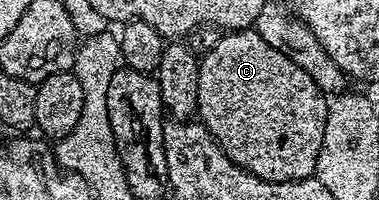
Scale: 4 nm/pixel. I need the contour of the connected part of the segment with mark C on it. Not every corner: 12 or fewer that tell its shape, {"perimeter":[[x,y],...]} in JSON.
{"perimeter":[[254,28],[199,62],[198,120],[245,171],[315,176],[328,98]]}

